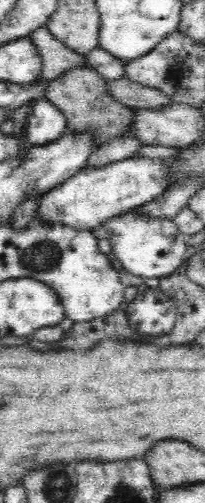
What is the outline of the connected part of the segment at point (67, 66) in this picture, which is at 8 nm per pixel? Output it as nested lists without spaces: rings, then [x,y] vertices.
[[[45,25],[31,33],[29,37],[42,58],[41,77],[43,79],[55,80],[62,73],[69,72],[74,68],[91,69],[91,65],[87,63],[86,55],[80,55],[66,47],[52,36]]]

